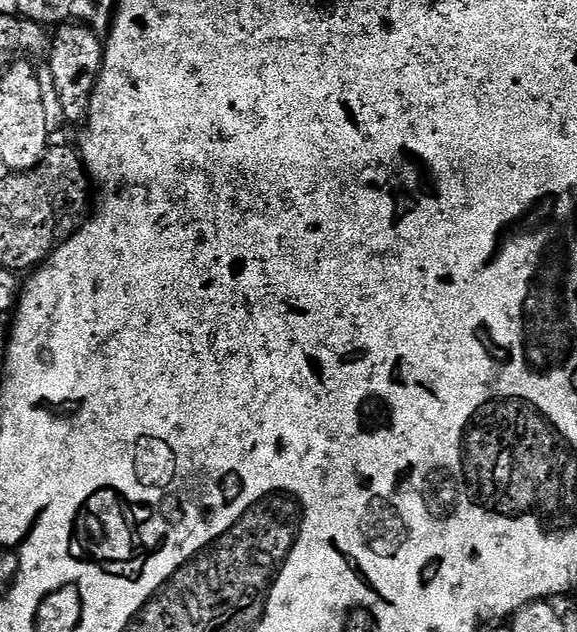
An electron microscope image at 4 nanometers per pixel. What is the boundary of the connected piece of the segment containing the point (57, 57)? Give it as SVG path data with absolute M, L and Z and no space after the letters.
M77 21L61 24L55 31L58 32L53 32L48 60L54 87L58 90L58 103L68 118L82 121L89 112L102 76L102 62L106 56L104 39L95 28Z

